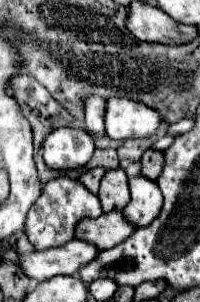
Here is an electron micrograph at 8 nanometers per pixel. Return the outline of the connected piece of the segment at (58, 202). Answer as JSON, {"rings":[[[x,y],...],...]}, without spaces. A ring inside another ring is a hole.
{"rings":[[[56,177],[44,185],[42,195],[30,207],[24,223],[24,233],[28,241],[36,247],[36,251],[44,251],[50,247],[60,247],[70,239],[74,239],[74,227],[80,219],[100,217],[100,215],[102,215],[102,207],[98,197],[92,195],[80,181],[70,177]]]}

